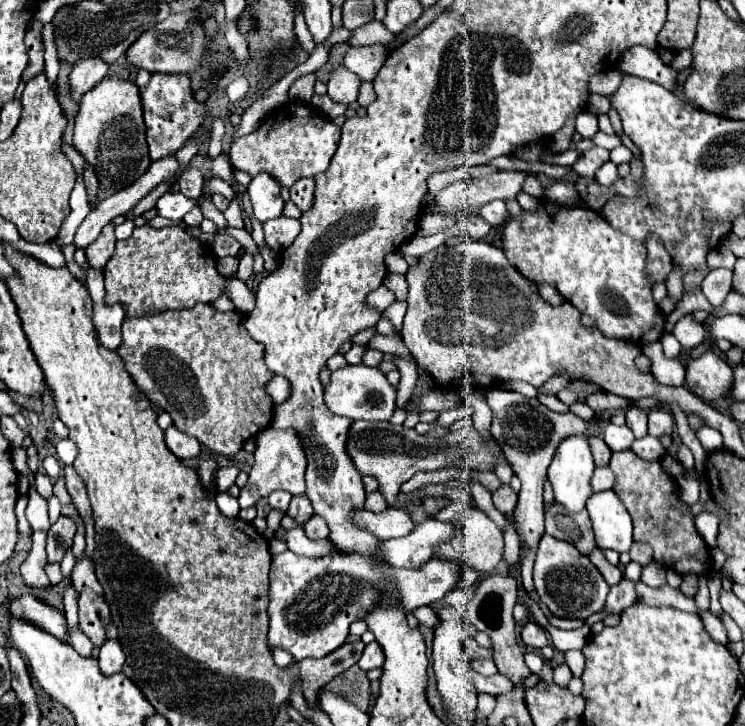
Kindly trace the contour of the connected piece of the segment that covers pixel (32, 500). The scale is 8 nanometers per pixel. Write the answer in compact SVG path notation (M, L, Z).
M32 488L28 496L28 506L26 506L26 518L34 530L48 530L48 504L46 500Z

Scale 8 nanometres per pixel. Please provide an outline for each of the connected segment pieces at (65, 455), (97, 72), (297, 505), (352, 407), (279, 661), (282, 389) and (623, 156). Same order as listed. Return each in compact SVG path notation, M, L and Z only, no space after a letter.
M66 438L66 440L60 440L56 444L56 456L58 456L58 460L62 464L72 464L76 460L76 454L78 454L78 448L76 448L76 444L72 440Z
M102 58L80 60L70 74L70 86L72 86L74 100L80 100L80 96L84 92L94 88L108 74L108 70L110 70L110 66Z
M292 496L292 502L290 502L290 508L288 508L288 514L290 514L292 518L296 518L298 524L304 524L304 522L314 514L312 502L310 502L306 496Z
M344 366L330 376L330 384L324 390L328 408L350 420L390 420L396 410L396 388L386 380L378 368L370 366Z
M272 650L272 654L274 654L274 662L278 668L290 668L296 664L296 660L286 650Z
M274 376L274 378L268 382L266 388L268 388L266 392L270 394L270 398L274 398L274 404L284 402L284 400L288 398L288 394L290 394L290 382L288 382L286 378L282 378L282 376Z
M624 145L614 148L614 150L610 150L610 160L612 160L614 164L622 164L622 162L630 162L633 157L634 157L633 153Z

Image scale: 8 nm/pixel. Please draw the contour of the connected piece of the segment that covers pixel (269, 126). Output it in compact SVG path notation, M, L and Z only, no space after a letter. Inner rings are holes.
M288 104L274 112L264 126L238 138L230 148L230 164L236 170L248 172L252 178L260 172L270 174L280 182L282 188L290 188L300 178L312 178L328 170L328 162L340 144L340 128L322 118L312 106Z

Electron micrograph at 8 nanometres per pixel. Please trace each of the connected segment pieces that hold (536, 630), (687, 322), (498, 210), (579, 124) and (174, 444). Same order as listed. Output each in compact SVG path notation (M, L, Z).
M528 622L522 628L522 640L526 646L532 646L532 648L544 648L548 644L546 630L540 628L536 622Z
M684 316L684 318L680 318L680 320L676 322L672 334L680 340L682 348L690 350L690 348L694 348L694 346L698 346L698 344L704 342L706 328L704 328L702 324L698 324L692 316Z
M488 202L480 208L480 216L490 222L492 226L502 226L506 222L506 216L508 216L508 208L506 208L506 202Z
M582 110L576 116L576 132L582 138L594 138L594 134L598 132L598 116L590 110Z
M170 426L166 432L166 446L178 456L178 458L194 458L200 454L200 442L196 438L186 436L176 426Z

